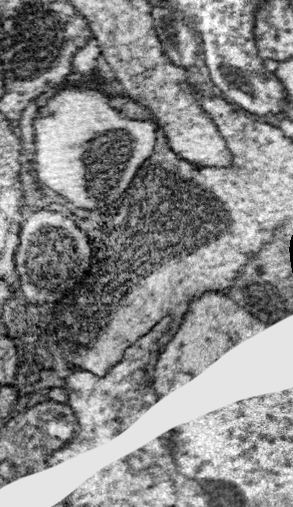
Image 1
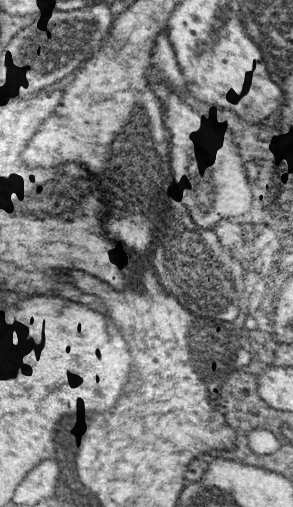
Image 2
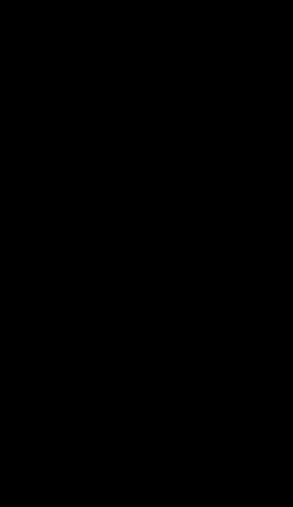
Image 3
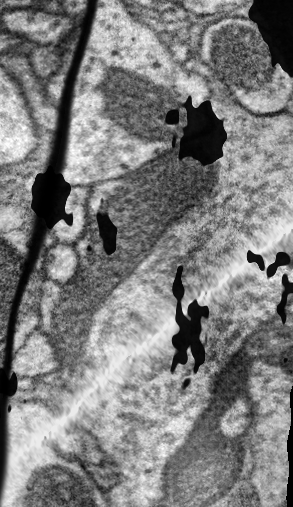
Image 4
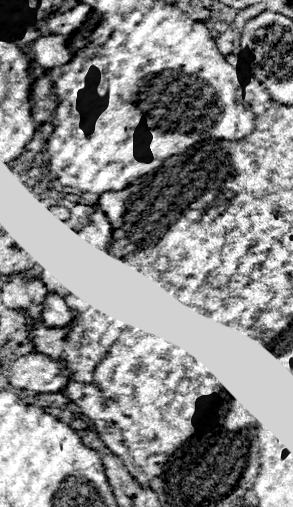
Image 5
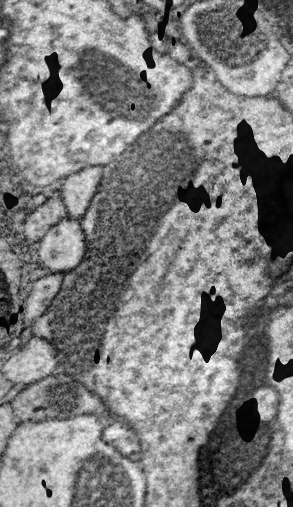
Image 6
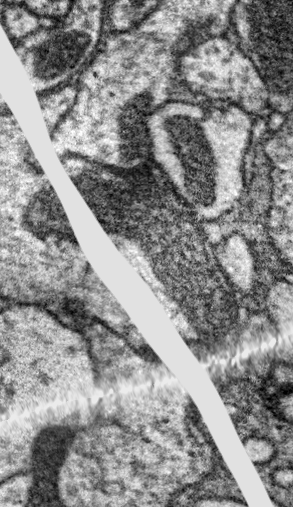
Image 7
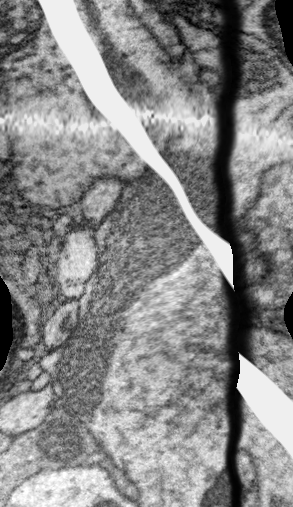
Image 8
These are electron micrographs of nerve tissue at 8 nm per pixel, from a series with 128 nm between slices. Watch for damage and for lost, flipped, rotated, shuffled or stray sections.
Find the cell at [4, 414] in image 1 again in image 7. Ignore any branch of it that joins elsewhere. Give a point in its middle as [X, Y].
[284, 378]

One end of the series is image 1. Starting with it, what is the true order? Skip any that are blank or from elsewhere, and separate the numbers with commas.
1, 7, 2, 8, 6, 4, 5

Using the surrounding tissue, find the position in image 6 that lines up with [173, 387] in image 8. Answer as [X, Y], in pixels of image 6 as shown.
[164, 350]

